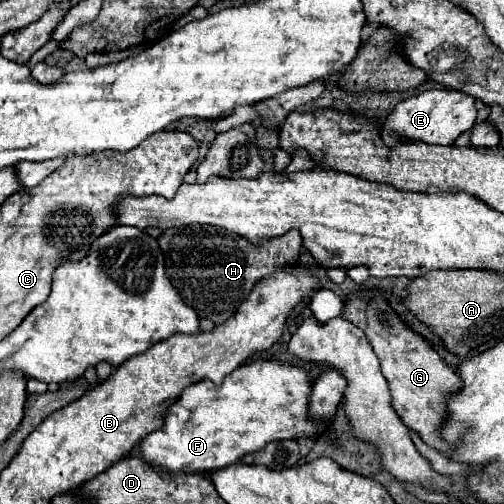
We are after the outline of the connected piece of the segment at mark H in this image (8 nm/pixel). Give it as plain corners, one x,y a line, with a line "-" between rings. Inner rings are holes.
182,226
182,228
168,228
158,238
160,248
166,258
166,274
184,298
184,302
196,310
200,318
208,318
214,324
224,324
228,318
234,316
238,306
248,298
250,290
264,278
272,276
276,270
298,264
302,238
298,230
292,230
284,234
282,238
274,238
270,242
264,242
262,246
252,246
248,240
244,240
238,234
232,234
222,228
210,228
210,226

